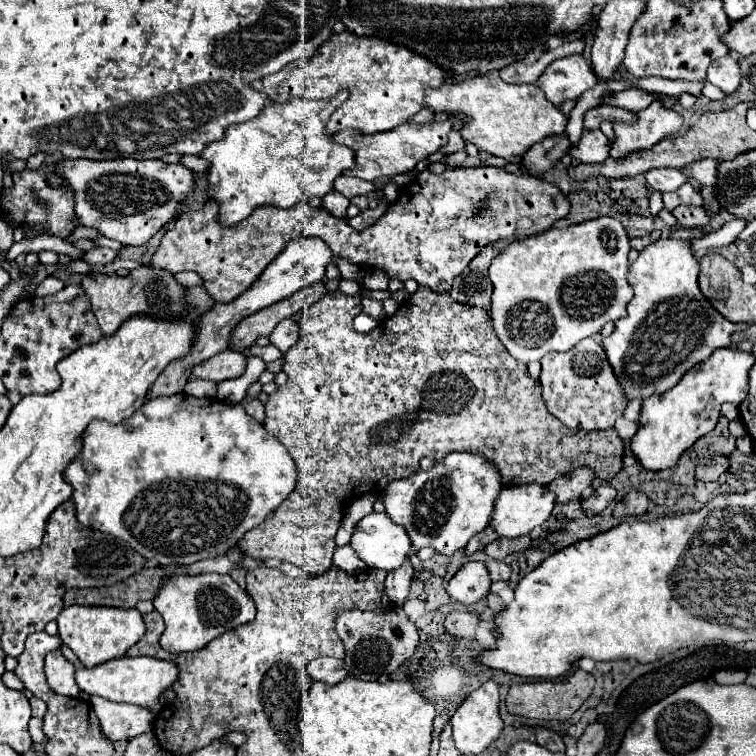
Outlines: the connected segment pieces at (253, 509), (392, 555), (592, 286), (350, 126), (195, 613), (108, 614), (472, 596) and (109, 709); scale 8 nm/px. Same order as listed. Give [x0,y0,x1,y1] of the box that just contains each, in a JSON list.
[[65,394,297,564],[351,512,411,572],[489,216,633,364],[253,30,449,134],[153,574,255,654],[59,606,145,668],[445,560,491,606],[91,696,151,742]]

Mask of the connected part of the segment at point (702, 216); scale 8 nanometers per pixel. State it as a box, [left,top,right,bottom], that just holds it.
[673,206,711,228]

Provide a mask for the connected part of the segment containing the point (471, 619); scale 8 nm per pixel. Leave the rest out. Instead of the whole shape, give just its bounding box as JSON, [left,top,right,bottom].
[445,610,481,638]

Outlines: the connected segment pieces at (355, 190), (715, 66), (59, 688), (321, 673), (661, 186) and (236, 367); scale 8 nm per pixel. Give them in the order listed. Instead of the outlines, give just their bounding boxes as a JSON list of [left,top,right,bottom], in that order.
[[335,176,375,198],[707,54,741,94],[45,650,79,698],[307,658,347,684],[645,168,687,194],[193,350,245,382]]

